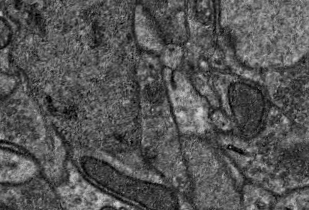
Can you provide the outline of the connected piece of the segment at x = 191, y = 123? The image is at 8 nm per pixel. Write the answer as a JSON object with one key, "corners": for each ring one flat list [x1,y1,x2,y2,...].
{"corners":[[163,67,162,79,179,135,212,141,217,133,210,120,212,108,194,88,190,76,182,69]]}

